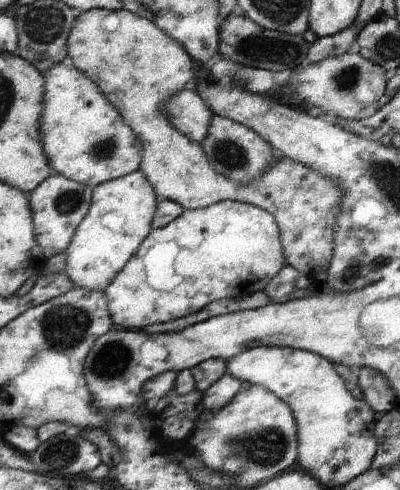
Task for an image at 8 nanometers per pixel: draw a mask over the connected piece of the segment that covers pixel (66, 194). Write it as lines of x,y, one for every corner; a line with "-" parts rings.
54,173
42,181
34,191
28,193
34,223
34,237
46,258
66,251
78,225
88,213
93,188
82,185
62,174

